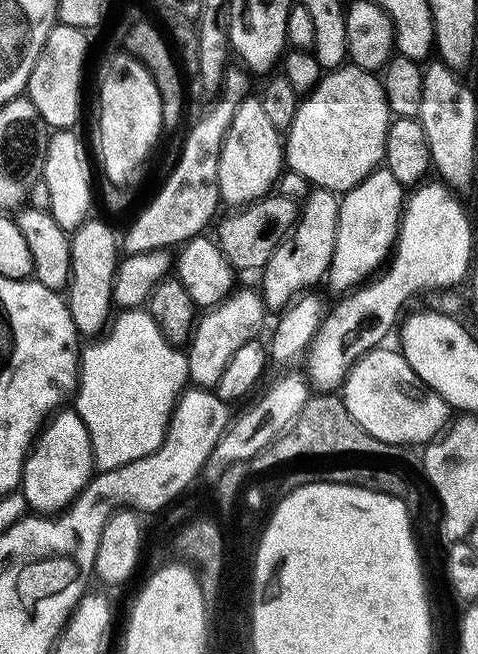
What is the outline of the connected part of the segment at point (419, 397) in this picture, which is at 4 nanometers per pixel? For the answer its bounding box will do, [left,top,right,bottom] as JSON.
[342,348,452,448]

